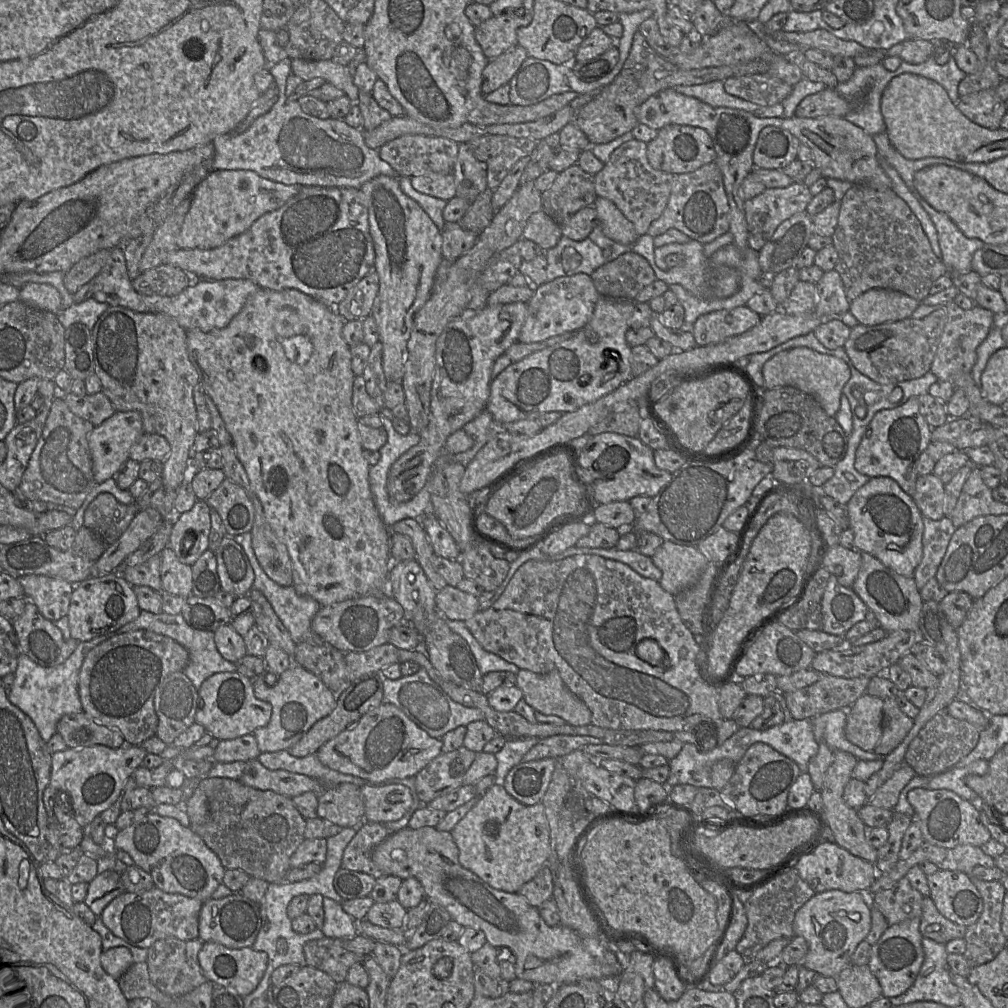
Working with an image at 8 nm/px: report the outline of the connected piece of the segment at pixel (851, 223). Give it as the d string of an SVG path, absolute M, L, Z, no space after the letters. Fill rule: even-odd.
M853 185L841 199L837 226L831 238L838 255L834 270L842 279L849 302L869 289L880 288L901 292L922 303L931 295L934 282L948 275L943 261L932 251L919 220L892 189L877 190L868 185Z

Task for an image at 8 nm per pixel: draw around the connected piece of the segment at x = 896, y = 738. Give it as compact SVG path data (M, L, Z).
M896 697L883 700L882 735L874 752L887 756L903 741L914 725L914 720L901 711Z

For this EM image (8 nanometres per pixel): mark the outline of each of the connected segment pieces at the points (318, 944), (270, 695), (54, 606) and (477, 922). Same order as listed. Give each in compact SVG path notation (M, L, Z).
M322 938L304 946L305 964L331 977L337 984L345 982L349 969L362 964L364 956L346 950L342 939Z
M292 664L277 679L274 686L268 686L263 677L252 678L253 690L256 698L271 704L272 715L267 726L258 728L253 732L261 753L286 750L297 743L309 729L320 719L328 716L336 707L337 693L330 691L324 683L305 668Z
M26 575L18 578L27 600L32 601L41 615L55 622L67 617L74 585L57 577Z
M406 827L398 832L392 833L388 838L386 838L383 842L377 845L373 850L371 857L375 866L379 870L381 870L384 875L396 876L401 880L405 880L407 878L416 878L424 888L425 899L429 902L436 903L446 909L453 921L462 925L464 928L469 927L475 930L482 931L485 934L486 941L497 949L509 948L514 955L515 973L518 978L533 982L534 984L550 984L554 986L560 986L562 984L568 983L576 983L580 979L600 980L603 978L600 964L593 958L590 953L587 952L587 950L582 944L581 937L575 931L563 925L558 925L554 927L547 925L540 916L538 909L529 904L529 902L523 896L519 895L518 893L508 893L492 888L474 873L462 867L458 859L458 847L455 844L452 834L450 832L438 831L435 827L422 827L419 829L410 829Z

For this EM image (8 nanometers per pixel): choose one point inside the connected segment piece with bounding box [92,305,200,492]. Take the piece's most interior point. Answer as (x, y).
(141, 359)

